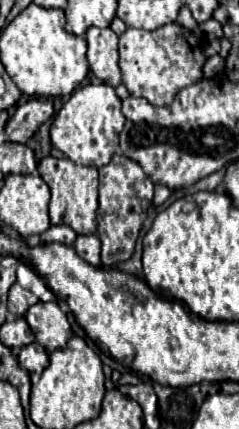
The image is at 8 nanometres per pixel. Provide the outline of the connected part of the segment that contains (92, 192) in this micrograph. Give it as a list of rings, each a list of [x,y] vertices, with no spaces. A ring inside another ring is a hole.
[[[44,157],[38,165],[40,177],[52,191],[50,199],[50,221],[52,225],[68,225],[78,235],[90,235],[96,231],[96,211],[98,211],[98,169],[82,167],[62,157]]]

